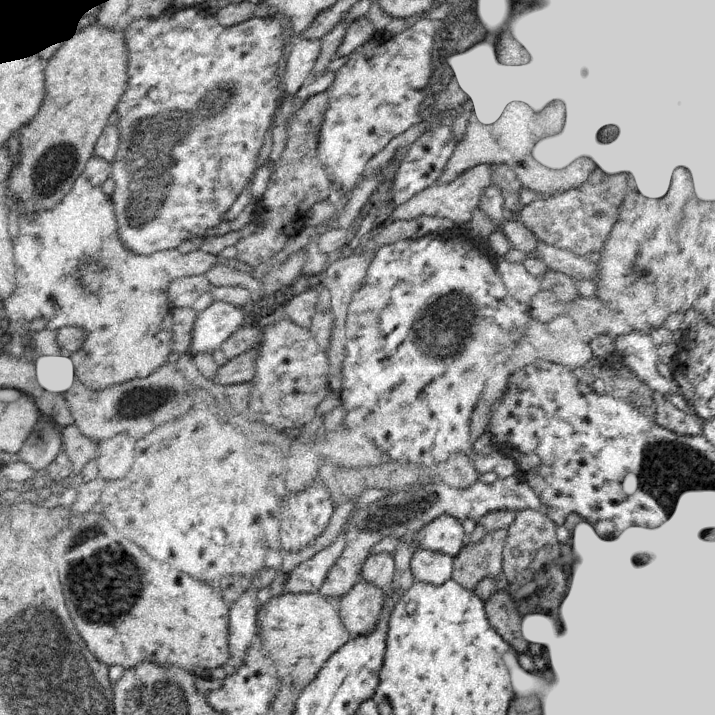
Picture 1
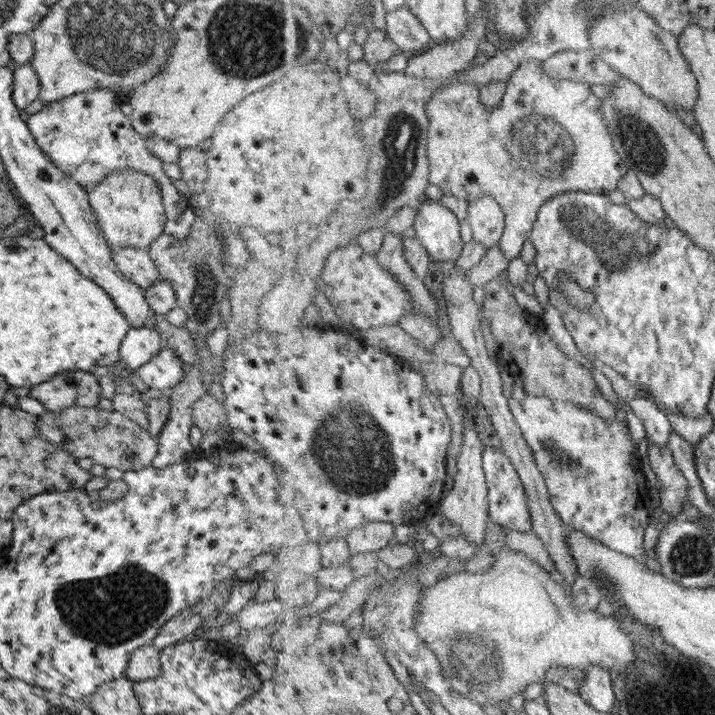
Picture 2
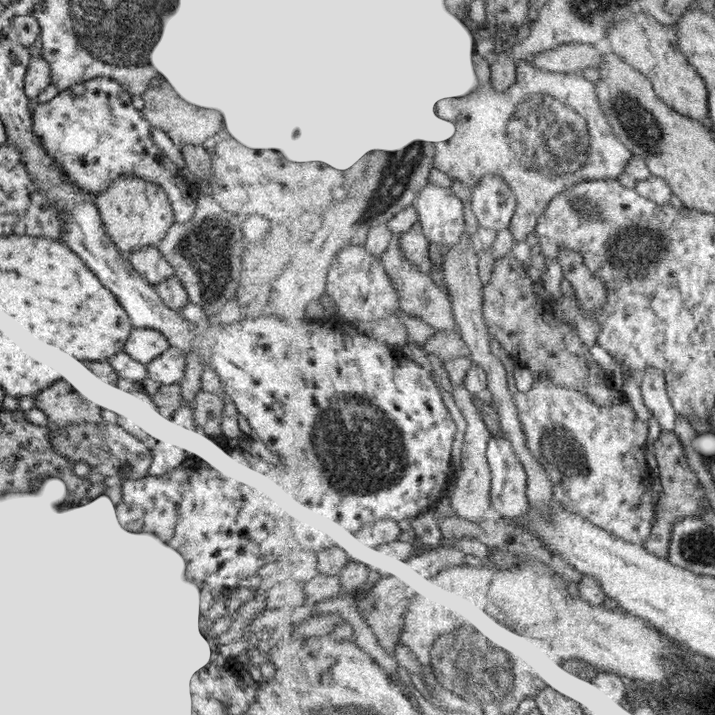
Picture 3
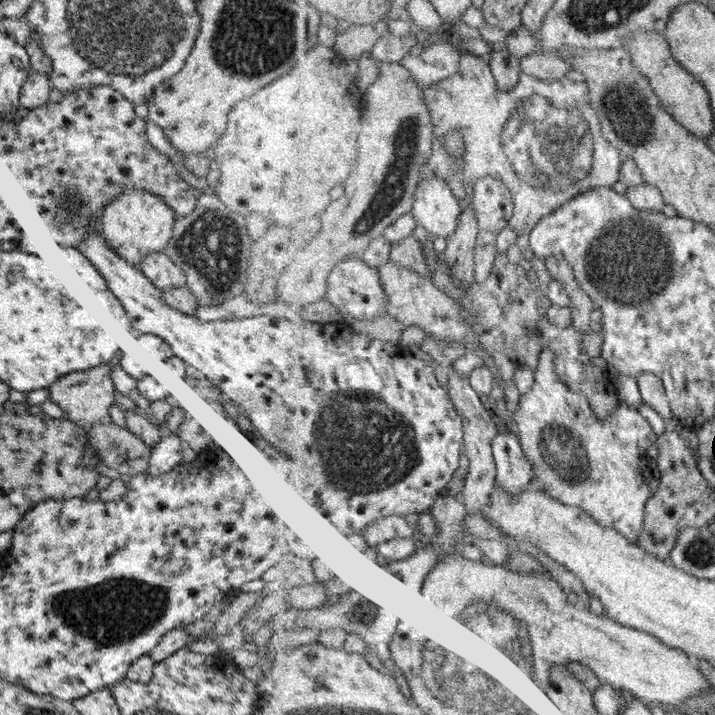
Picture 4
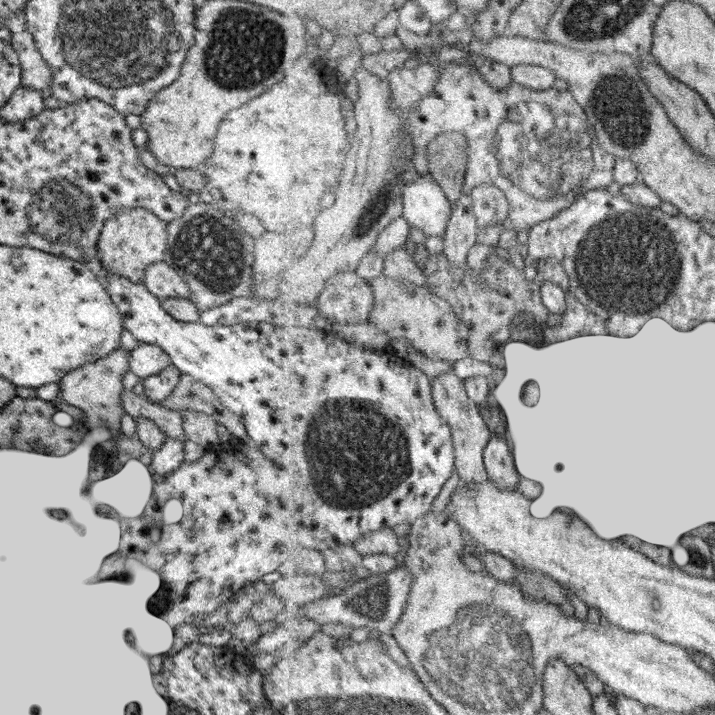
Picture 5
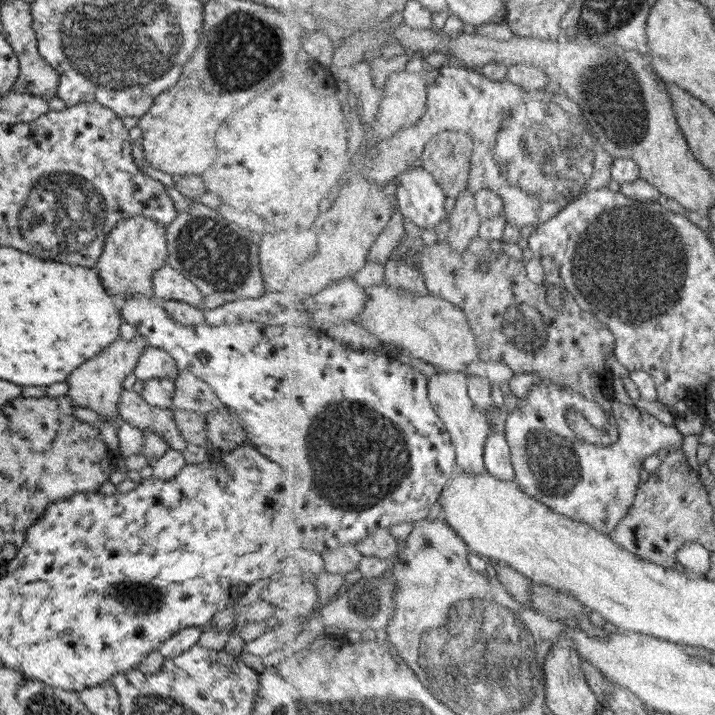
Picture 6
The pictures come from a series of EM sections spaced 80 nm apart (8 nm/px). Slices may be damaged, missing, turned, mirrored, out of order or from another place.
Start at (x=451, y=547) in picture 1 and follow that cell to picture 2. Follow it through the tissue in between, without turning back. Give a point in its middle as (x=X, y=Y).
(x=164, y=371)

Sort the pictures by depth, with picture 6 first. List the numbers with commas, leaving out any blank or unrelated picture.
6, 5, 4, 3, 2, 1

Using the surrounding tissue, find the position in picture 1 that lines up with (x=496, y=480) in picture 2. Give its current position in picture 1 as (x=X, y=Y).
(x=415, y=182)

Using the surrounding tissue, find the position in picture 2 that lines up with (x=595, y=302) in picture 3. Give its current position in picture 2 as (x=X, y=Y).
(x=586, y=316)

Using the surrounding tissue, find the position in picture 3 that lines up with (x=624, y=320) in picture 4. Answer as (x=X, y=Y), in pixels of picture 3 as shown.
(x=631, y=308)

